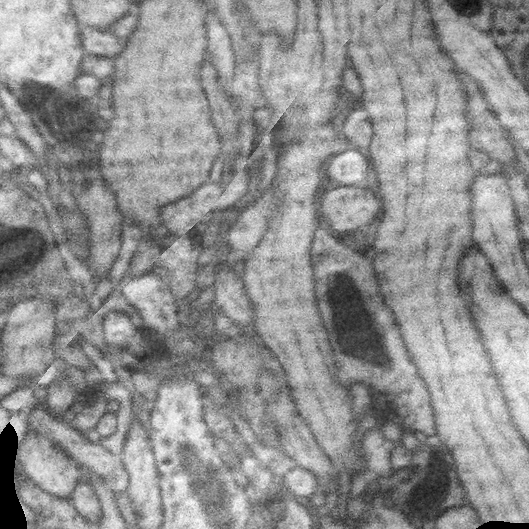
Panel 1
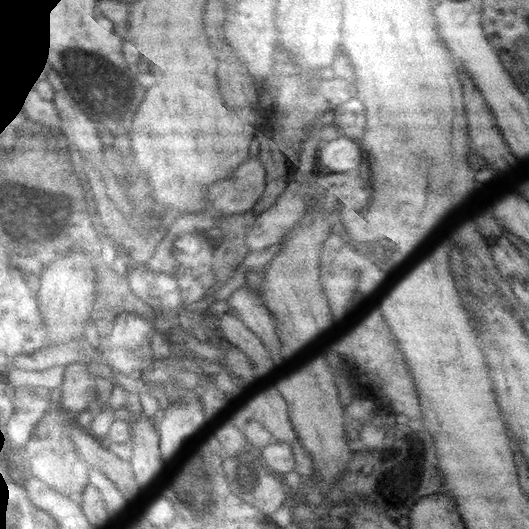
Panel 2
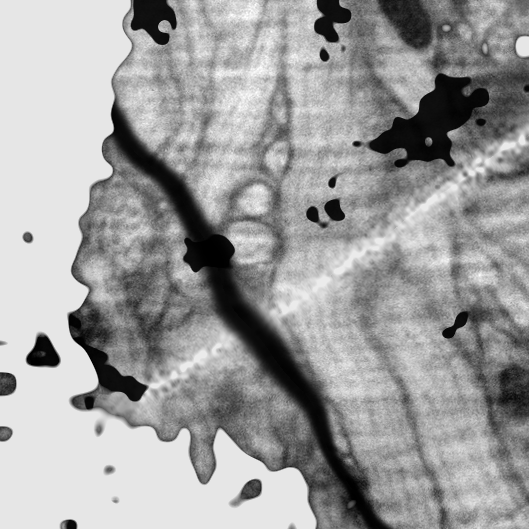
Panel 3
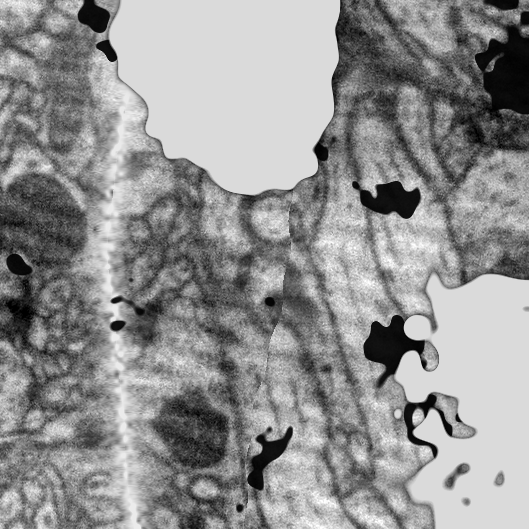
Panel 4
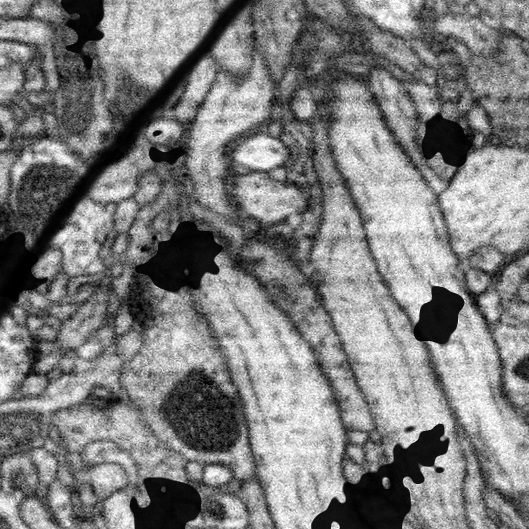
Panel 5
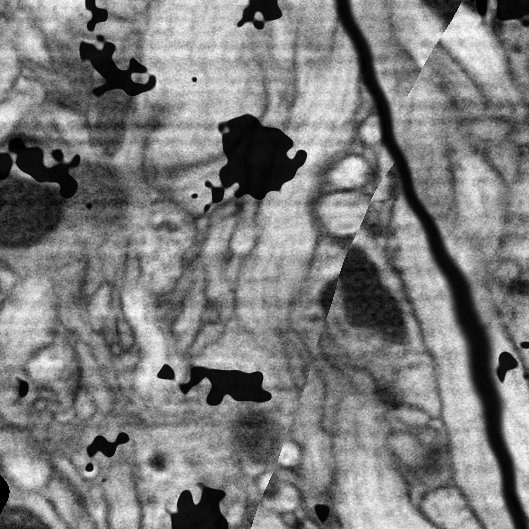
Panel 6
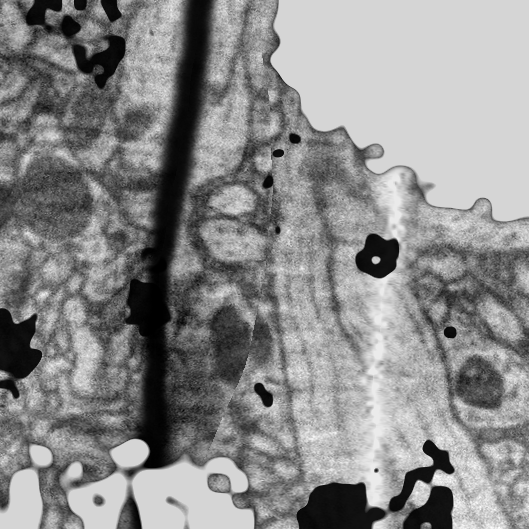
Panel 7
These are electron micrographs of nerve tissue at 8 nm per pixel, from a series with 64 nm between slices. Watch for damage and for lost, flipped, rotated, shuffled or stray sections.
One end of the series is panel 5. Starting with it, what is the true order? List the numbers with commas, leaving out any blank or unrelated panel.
5, 4, 7, 6, 3, 1, 2

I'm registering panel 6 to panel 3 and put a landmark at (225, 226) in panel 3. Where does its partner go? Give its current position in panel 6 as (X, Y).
(323, 199)

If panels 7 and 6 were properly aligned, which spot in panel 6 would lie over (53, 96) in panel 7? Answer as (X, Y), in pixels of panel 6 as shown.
(73, 95)

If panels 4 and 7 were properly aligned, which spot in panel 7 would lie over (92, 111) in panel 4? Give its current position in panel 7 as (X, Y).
(119, 98)

